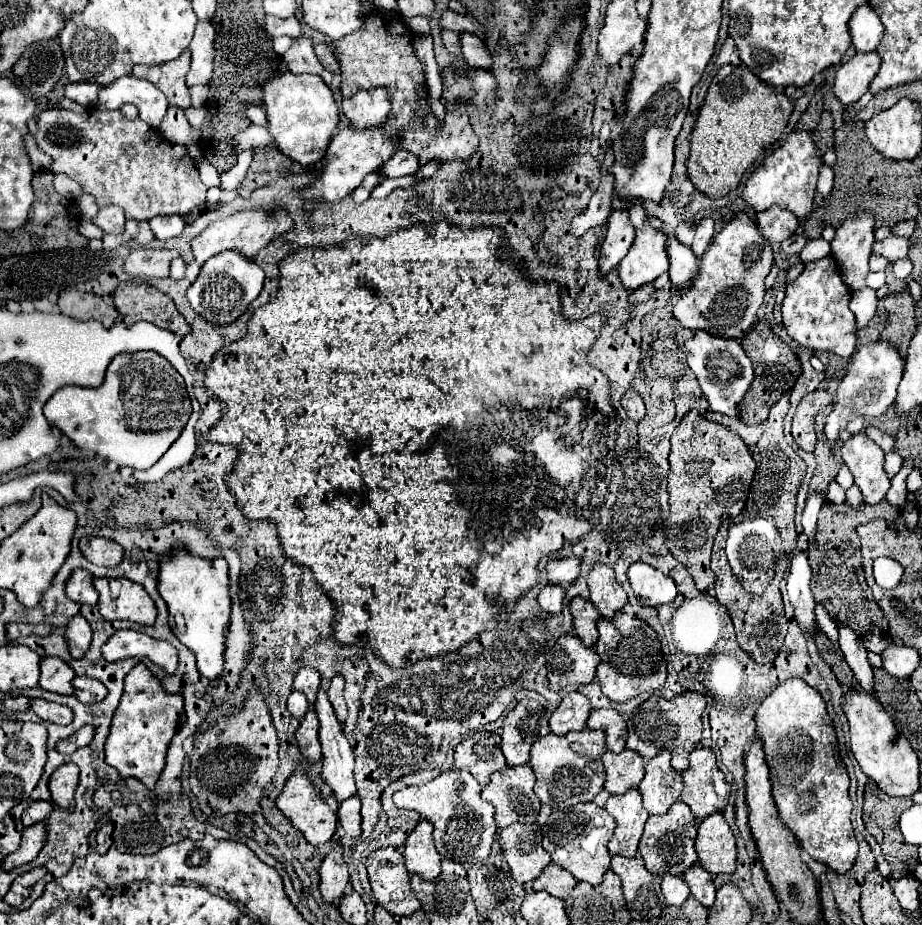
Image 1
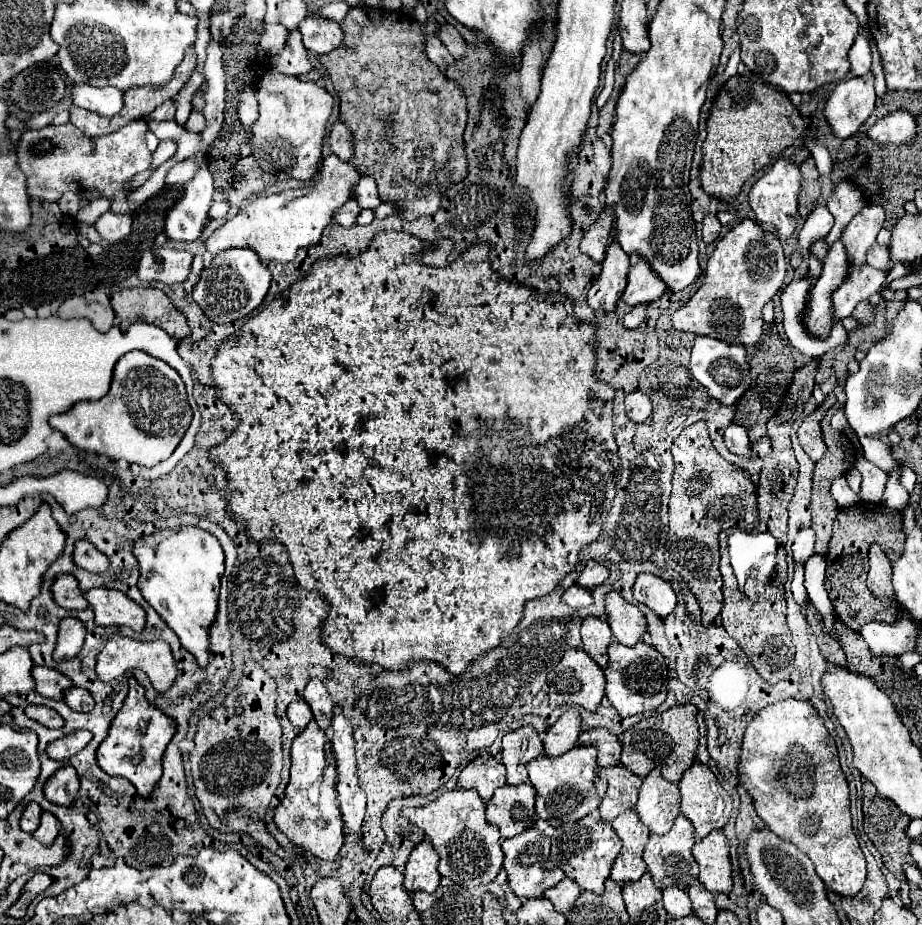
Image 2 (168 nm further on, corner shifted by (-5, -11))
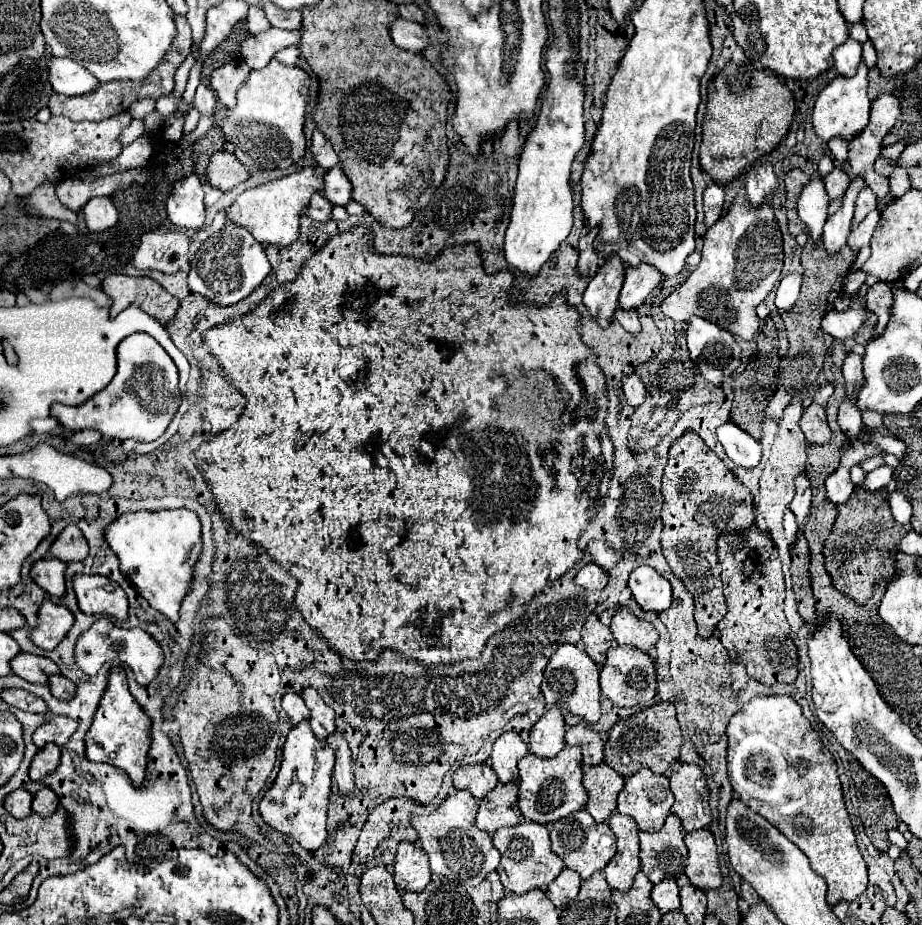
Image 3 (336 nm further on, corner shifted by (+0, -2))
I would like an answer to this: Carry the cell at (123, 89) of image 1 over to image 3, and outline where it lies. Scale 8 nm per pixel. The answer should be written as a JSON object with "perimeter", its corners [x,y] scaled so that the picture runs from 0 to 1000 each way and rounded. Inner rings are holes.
{"perimeter":[[[75,62],[53,64],[53,88],[60,101],[77,105],[99,101],[107,92],[107,88],[90,70]]]}

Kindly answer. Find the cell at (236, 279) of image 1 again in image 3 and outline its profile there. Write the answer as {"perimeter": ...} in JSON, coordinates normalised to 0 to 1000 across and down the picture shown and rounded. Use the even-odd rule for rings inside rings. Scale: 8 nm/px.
{"perimeter":[[[248,241],[240,250],[231,252],[211,274],[211,280],[207,282],[205,310],[207,315],[220,319],[222,323],[244,332],[270,321],[285,306],[292,293],[294,286],[287,278],[285,265],[279,263],[266,245]]]}

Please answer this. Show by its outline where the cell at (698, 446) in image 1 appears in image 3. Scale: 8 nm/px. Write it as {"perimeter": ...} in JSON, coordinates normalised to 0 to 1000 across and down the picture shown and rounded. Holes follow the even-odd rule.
{"perimeter":[[[752,464],[743,466],[741,472],[736,472],[728,485],[726,485],[726,498],[721,503],[721,511],[719,511],[719,552],[717,552],[717,561],[719,561],[719,576],[717,576],[717,591],[719,591],[719,600],[728,613],[728,617],[741,628],[741,632],[745,635],[745,639],[752,643],[754,648],[754,658],[756,654],[775,654],[775,656],[789,656],[786,648],[784,648],[784,635],[782,635],[782,611],[778,604],[778,578],[782,574],[808,574],[819,565],[819,557],[817,557],[817,537],[815,531],[797,516],[797,511],[765,481],[765,477],[760,477],[760,472],[756,472],[756,468]]]}

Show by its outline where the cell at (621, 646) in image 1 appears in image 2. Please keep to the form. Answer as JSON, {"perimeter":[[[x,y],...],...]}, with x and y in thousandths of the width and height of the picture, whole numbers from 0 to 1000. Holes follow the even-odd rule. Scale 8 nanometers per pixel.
{"perimeter":[[[666,694],[659,703],[659,720],[655,724],[657,729],[657,755],[662,761],[670,768],[672,774],[688,774],[696,772],[703,768],[711,768],[720,757],[722,757],[722,746],[725,746],[725,720],[720,716],[720,709],[698,696],[692,694],[690,698],[681,701],[670,694]]]}

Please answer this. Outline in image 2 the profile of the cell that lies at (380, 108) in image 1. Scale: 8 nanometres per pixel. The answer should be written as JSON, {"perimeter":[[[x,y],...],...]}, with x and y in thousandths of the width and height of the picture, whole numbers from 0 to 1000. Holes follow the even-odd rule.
{"perimeter":[[[364,132],[358,141],[358,160],[360,166],[371,171],[371,175],[377,175],[382,169],[382,145],[375,138],[375,134]]]}

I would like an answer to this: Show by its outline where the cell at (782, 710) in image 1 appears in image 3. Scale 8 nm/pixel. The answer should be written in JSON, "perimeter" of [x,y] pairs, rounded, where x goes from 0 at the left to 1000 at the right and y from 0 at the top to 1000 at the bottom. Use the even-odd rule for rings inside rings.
{"perimeter":[[[858,751],[817,754],[797,771],[789,784],[789,829],[791,844],[802,864],[819,879],[830,883],[856,909],[860,909],[880,931],[880,939],[897,955],[897,974],[903,981],[910,974],[925,974],[940,961],[940,937],[930,918],[921,879],[916,875],[908,827],[899,810],[890,803],[888,792],[880,786],[869,764]]]}

